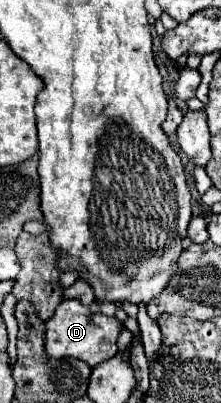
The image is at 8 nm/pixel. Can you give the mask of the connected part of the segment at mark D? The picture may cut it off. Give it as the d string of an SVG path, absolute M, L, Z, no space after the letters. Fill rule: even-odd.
M64 300L54 316L46 322L46 354L50 354L52 358L74 356L88 362L90 366L96 366L118 352L116 338L120 334L120 328L122 322L118 322L114 316L92 312L90 306L84 306L78 300Z

